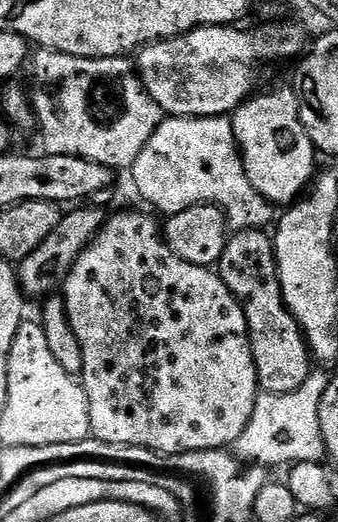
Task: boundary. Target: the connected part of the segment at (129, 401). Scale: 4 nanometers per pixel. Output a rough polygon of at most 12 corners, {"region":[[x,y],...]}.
{"region":[[109,215],[60,287],[90,433],[233,447],[246,317],[155,215]]}

